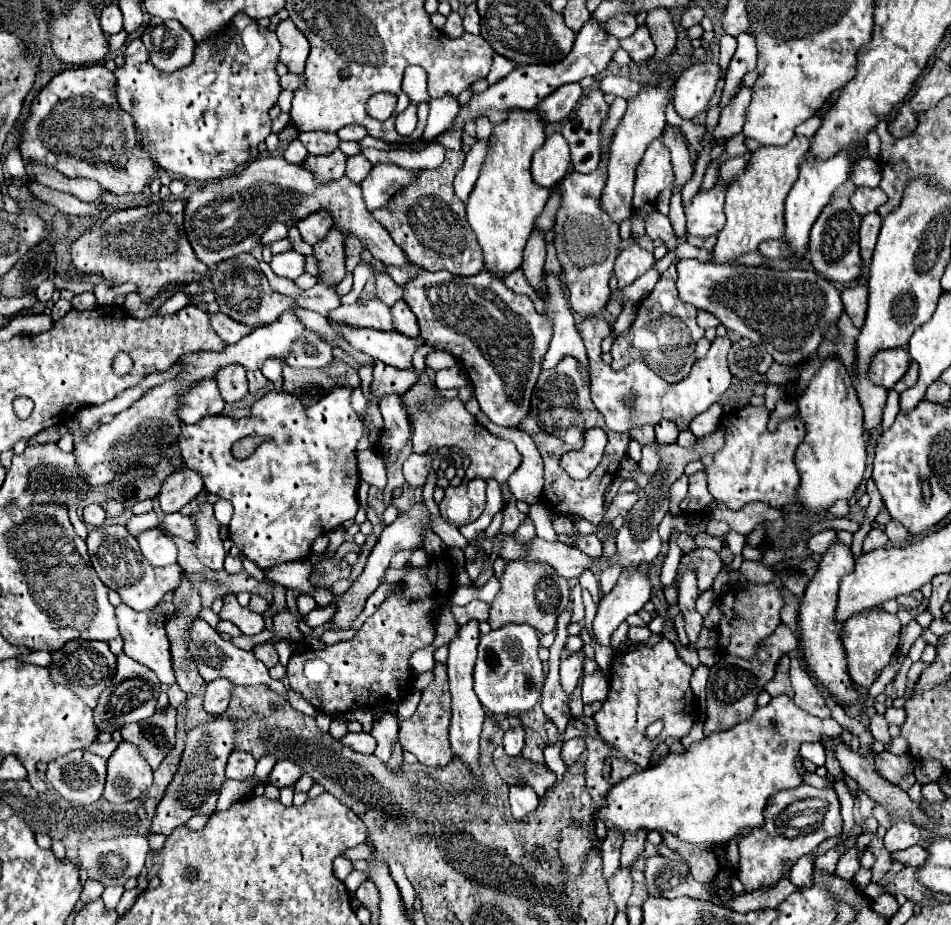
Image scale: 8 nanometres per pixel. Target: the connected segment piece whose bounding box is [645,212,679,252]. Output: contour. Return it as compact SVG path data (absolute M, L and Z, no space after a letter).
M651 212L647 218L645 218L645 232L647 236L651 238L661 238L665 248L669 252L675 252L677 248L677 242L679 238L675 236L671 224L669 224L669 218L665 218L661 212Z

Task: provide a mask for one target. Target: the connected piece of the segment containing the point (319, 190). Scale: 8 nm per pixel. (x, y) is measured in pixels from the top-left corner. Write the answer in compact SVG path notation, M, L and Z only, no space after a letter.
M273 156L257 158L241 172L215 184L211 182L191 194L185 206L185 232L197 258L213 268L221 260L233 258L241 252L251 252L273 222L299 222L309 214L323 210L331 214L335 230L357 236L373 258L391 266L403 266L409 262L389 232L371 216L371 212L367 212L359 184L351 182L347 176L341 180L321 182L305 166Z

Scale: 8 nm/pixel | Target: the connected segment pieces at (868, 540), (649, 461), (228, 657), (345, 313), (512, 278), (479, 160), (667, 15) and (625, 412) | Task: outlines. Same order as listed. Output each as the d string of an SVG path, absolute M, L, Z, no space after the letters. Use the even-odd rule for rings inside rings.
M871 528L871 532L865 536L863 552L871 552L871 550L875 550L875 548L885 548L887 544L889 544L887 534L885 534L881 528Z
M655 442L653 446L645 446L643 448L643 456L639 460L639 466L643 472L649 472L653 474L657 468L659 468L659 442Z
M195 620L193 622L193 630L191 630L191 638L189 638L189 652L193 654L193 660L201 672L201 676L207 682L213 682L215 678L229 678L233 684L243 684L243 686L251 686L251 684L269 684L271 676L269 670L265 668L263 662L259 662L253 652L241 650L237 648L233 642L223 640L205 620Z
M379 298L369 300L365 306L359 306L359 304L339 306L329 314L329 320L339 324L349 324L349 326L361 326L361 328L393 330L391 308Z
M513 270L509 272L509 276L503 276L503 282L517 294L527 294L529 298L533 301L534 304L541 304L541 299L537 297L536 294L533 294L533 288L529 286L529 282L525 280L523 272L521 270Z
M483 140L483 142L477 142L475 146L471 146L471 152L467 154L463 166L457 170L455 174L455 180L453 180L453 188L455 188L455 194L467 202L475 182L477 182L477 176L479 176L479 168L485 160L485 154L487 154L487 142L489 140Z
M655 8L653 12L647 14L647 24L645 26L651 32L651 38L657 46L655 60L665 60L673 52L675 40L677 40L671 12L667 8Z
M589 318L583 320L579 326L579 334L585 342L587 356L591 362L591 400L597 406L597 410L603 414L607 428L615 432L629 432L633 426L641 424L657 424L659 420L675 420L681 430L689 428L689 422L705 412L713 402L721 398L721 394L731 386L731 372L727 366L727 352L731 346L729 338L715 338L711 342L711 348L703 360L699 360L691 374L677 382L677 384L667 384L661 380L655 372L651 372L645 364L629 364L623 370L613 370L609 364L603 362L601 358L601 340L609 336L611 326L603 318ZM631 398L631 408L627 400Z

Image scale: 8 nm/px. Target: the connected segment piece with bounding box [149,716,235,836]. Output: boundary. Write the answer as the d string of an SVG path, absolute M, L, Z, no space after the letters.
M215 716L203 726L195 726L185 736L185 750L181 754L181 762L177 768L177 776L173 776L165 796L155 808L155 816L151 822L153 834L169 836L173 828L183 826L195 814L211 814L215 810L215 802L219 796L219 788L225 782L225 764L233 750L233 720L229 716Z

